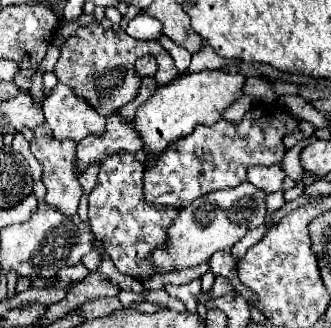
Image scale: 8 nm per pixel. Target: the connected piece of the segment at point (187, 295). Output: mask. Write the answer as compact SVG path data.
M192 280L182 286L170 286L164 290L172 292L172 296L178 296L188 306L188 310L196 310L196 294L200 292L200 280Z

